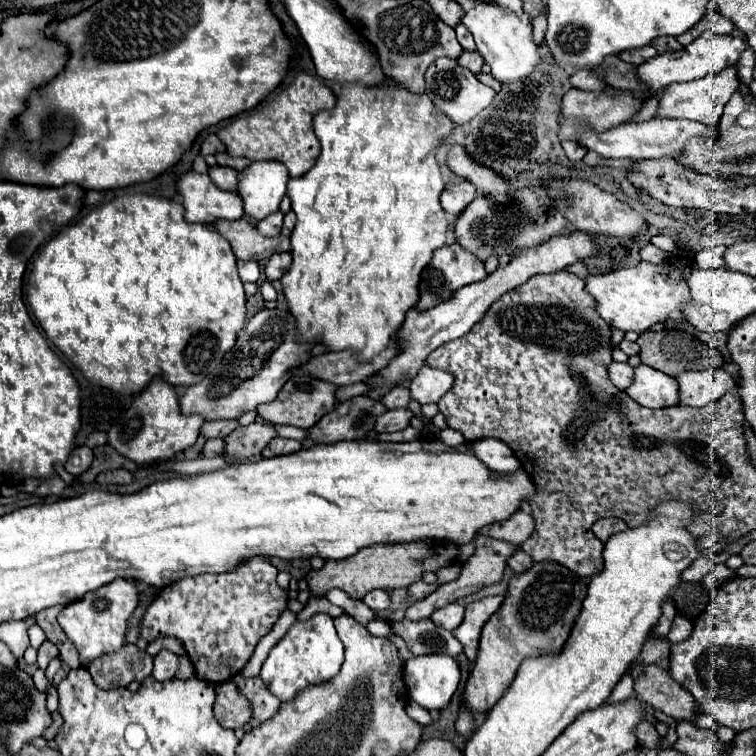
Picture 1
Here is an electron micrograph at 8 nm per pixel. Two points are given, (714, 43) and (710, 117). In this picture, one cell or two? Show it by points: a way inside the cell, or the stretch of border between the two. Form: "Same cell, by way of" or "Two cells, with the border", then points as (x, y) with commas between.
Two cells, with the border (657, 96), (666, 87), (669, 87), (669, 84), (698, 80), (703, 78), (703, 76), (717, 75), (719, 72), (724, 71), (725, 68), (736, 67)

